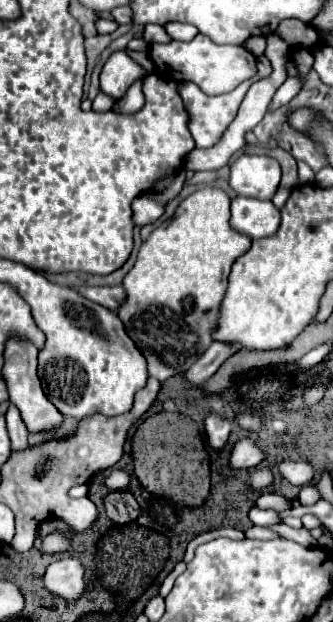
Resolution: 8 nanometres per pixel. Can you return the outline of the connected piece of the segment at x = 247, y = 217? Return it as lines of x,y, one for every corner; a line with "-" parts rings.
237,196
231,202
231,228
251,240
269,238
279,230
279,210
273,202

